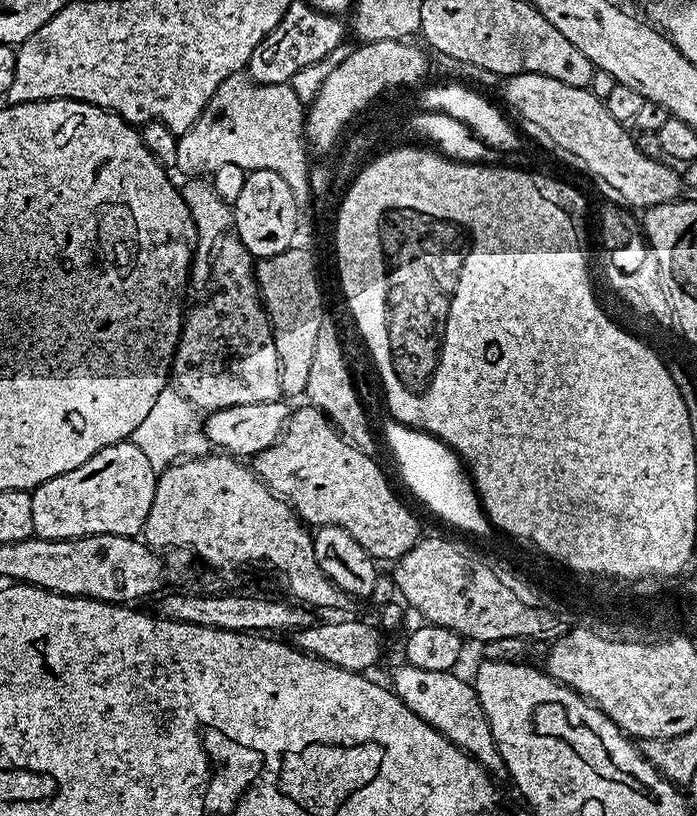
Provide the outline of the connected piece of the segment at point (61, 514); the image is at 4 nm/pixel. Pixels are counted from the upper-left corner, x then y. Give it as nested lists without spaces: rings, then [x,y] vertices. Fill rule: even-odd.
[[[131,439],[106,446],[98,450],[82,466],[58,474],[38,487],[31,489],[32,513],[34,514],[33,533],[42,540],[69,540],[94,534],[118,534],[119,536],[139,537],[144,531],[146,514],[150,514],[150,505],[154,503],[154,490],[158,470],[150,466],[146,454],[132,444]]]

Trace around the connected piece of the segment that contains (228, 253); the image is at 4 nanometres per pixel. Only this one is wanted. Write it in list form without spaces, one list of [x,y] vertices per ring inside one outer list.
[[[235,234],[221,239],[216,250],[216,261],[212,264],[212,284],[216,292],[210,293],[201,304],[187,309],[184,324],[180,328],[180,341],[176,353],[172,355],[170,373],[175,388],[204,414],[230,406],[247,406],[249,402],[278,400],[284,392],[278,346],[272,333],[272,319],[260,295],[254,257]]]

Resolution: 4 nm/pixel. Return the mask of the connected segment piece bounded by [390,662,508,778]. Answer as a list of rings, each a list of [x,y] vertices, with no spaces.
[[[400,662],[392,672],[390,684],[396,696],[406,706],[410,706],[410,710],[414,710],[418,718],[434,726],[434,730],[438,730],[447,740],[454,742],[454,746],[458,746],[466,755],[473,756],[486,771],[492,773],[493,777],[507,777],[508,768],[504,765],[502,754],[494,742],[494,730],[490,730],[486,710],[482,710],[482,702],[475,687],[456,675],[455,671],[422,670],[413,664]]]

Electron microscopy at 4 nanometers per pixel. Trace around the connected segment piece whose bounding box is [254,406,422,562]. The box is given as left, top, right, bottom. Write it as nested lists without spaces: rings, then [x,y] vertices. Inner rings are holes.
[[[303,406],[288,417],[288,427],[284,433],[266,450],[254,457],[254,471],[269,490],[287,500],[296,515],[309,526],[329,524],[342,526],[342,530],[350,530],[354,539],[377,562],[401,560],[413,546],[422,539],[420,524],[416,516],[396,497],[390,481],[384,477],[384,472],[372,461],[373,457],[349,444],[336,431],[331,420],[317,408]]]

